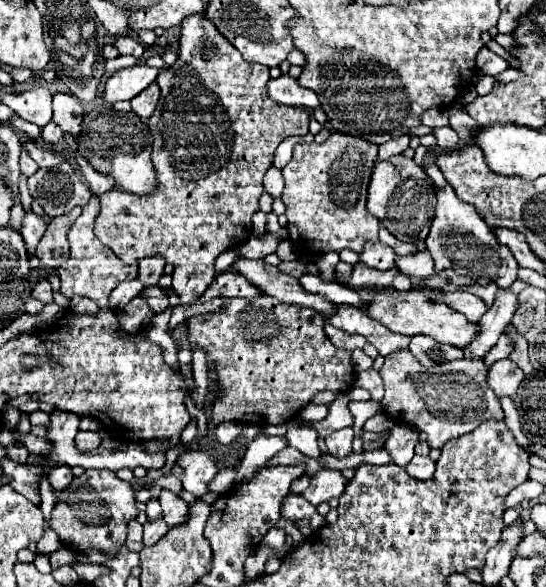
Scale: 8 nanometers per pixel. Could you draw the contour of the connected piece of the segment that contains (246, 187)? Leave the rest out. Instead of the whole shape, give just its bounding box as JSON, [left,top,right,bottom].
[95,16,309,304]

